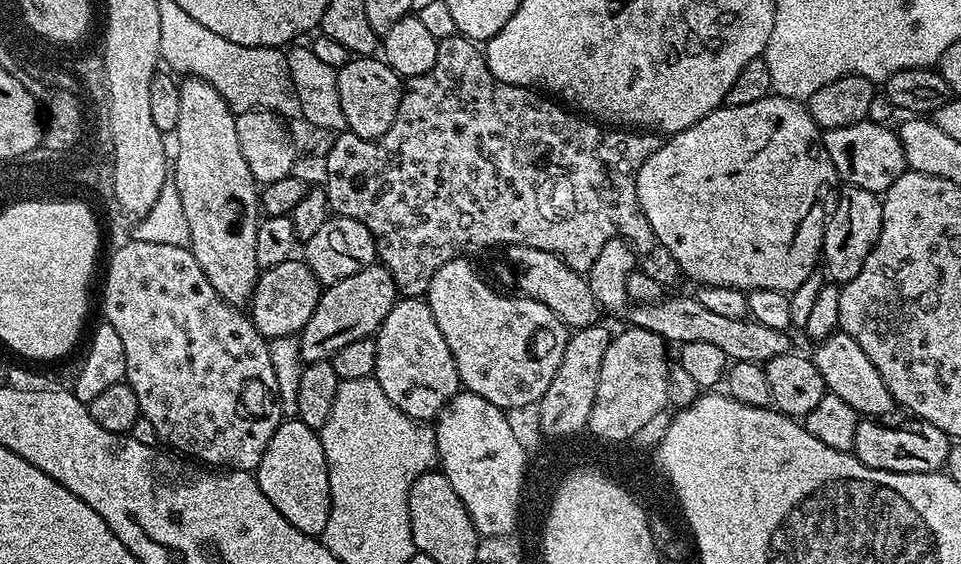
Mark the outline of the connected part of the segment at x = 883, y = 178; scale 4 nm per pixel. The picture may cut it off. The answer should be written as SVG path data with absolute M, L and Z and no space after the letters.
M859 120L857 124L829 128L823 133L824 149L834 162L837 177L845 185L882 194L906 171L904 151L899 135L888 124Z

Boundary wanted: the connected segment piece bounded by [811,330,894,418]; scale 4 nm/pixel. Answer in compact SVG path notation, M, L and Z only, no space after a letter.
M835 331L825 340L819 341L815 345L816 352L811 353L811 358L818 366L818 374L822 374L822 382L825 389L831 395L842 398L849 406L854 406L854 410L864 418L888 418L894 409L894 401L886 382L882 382L882 374L866 358L866 353L862 351L862 346L850 338L850 334L842 331Z

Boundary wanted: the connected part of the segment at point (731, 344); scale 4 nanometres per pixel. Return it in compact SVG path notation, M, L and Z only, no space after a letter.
M692 294L671 296L653 304L633 307L631 327L650 330L662 337L665 342L671 342L676 346L686 342L710 342L718 346L718 350L722 350L722 354L726 354L732 362L741 360L765 365L770 358L778 358L780 354L790 351L788 332L770 330L770 326L762 326L757 320L751 318L746 320L725 318L711 310L706 310L706 306L702 306L702 302L698 302Z

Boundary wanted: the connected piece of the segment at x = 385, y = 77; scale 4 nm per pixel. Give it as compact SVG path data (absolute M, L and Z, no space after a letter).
M362 56L349 59L346 66L339 68L336 78L347 131L367 140L376 140L386 134L398 114L402 77L389 64L385 64L383 59Z

